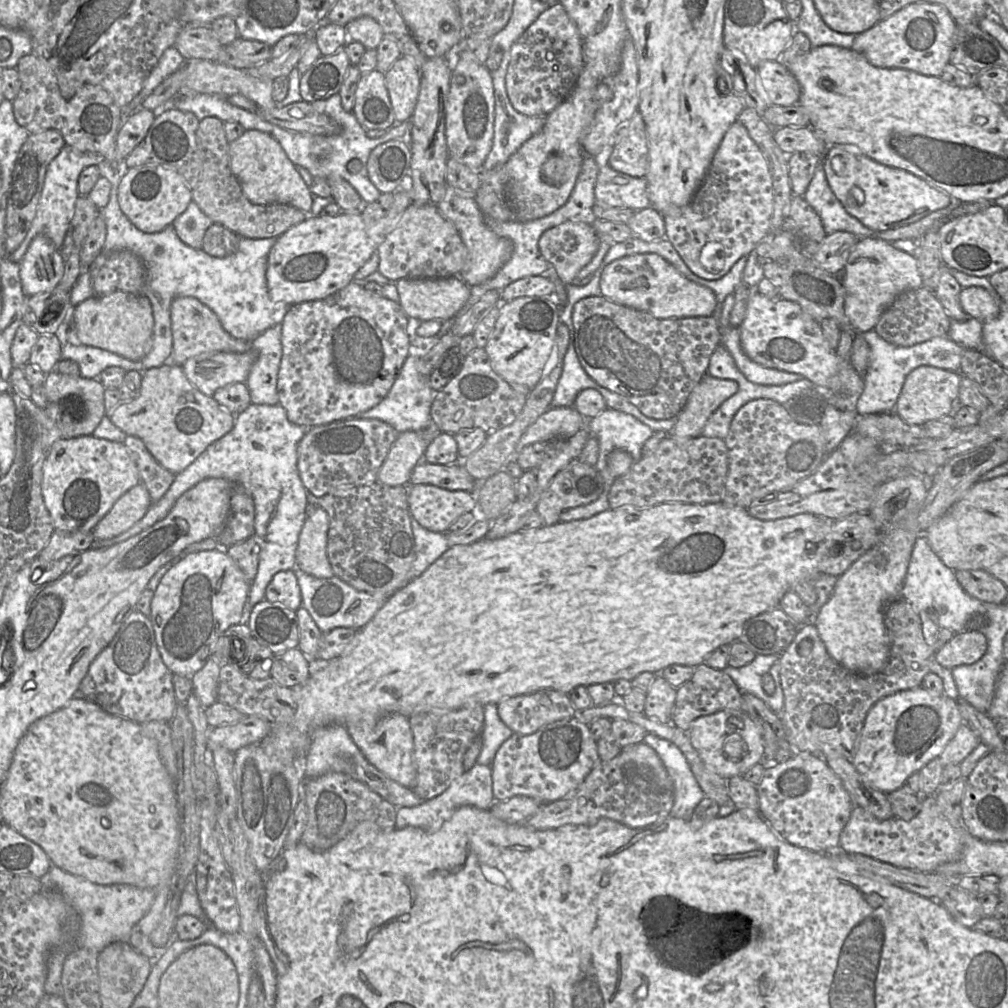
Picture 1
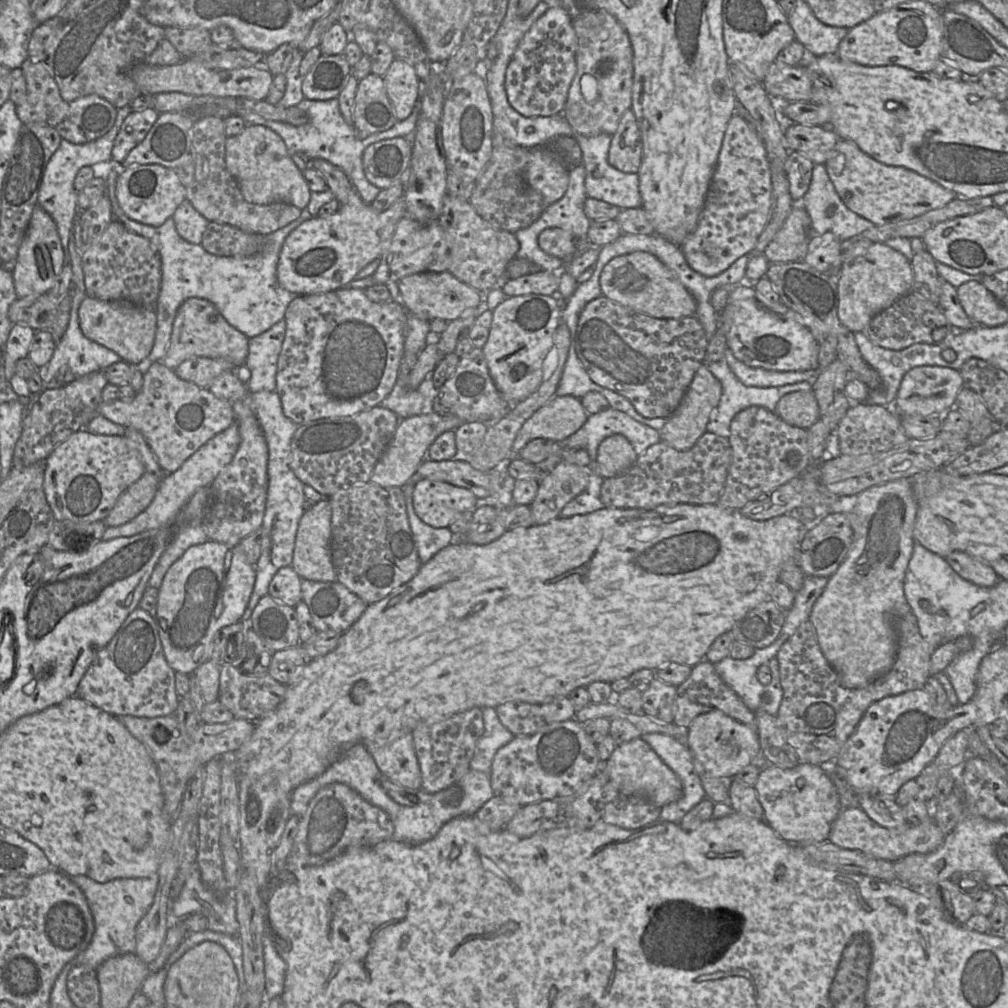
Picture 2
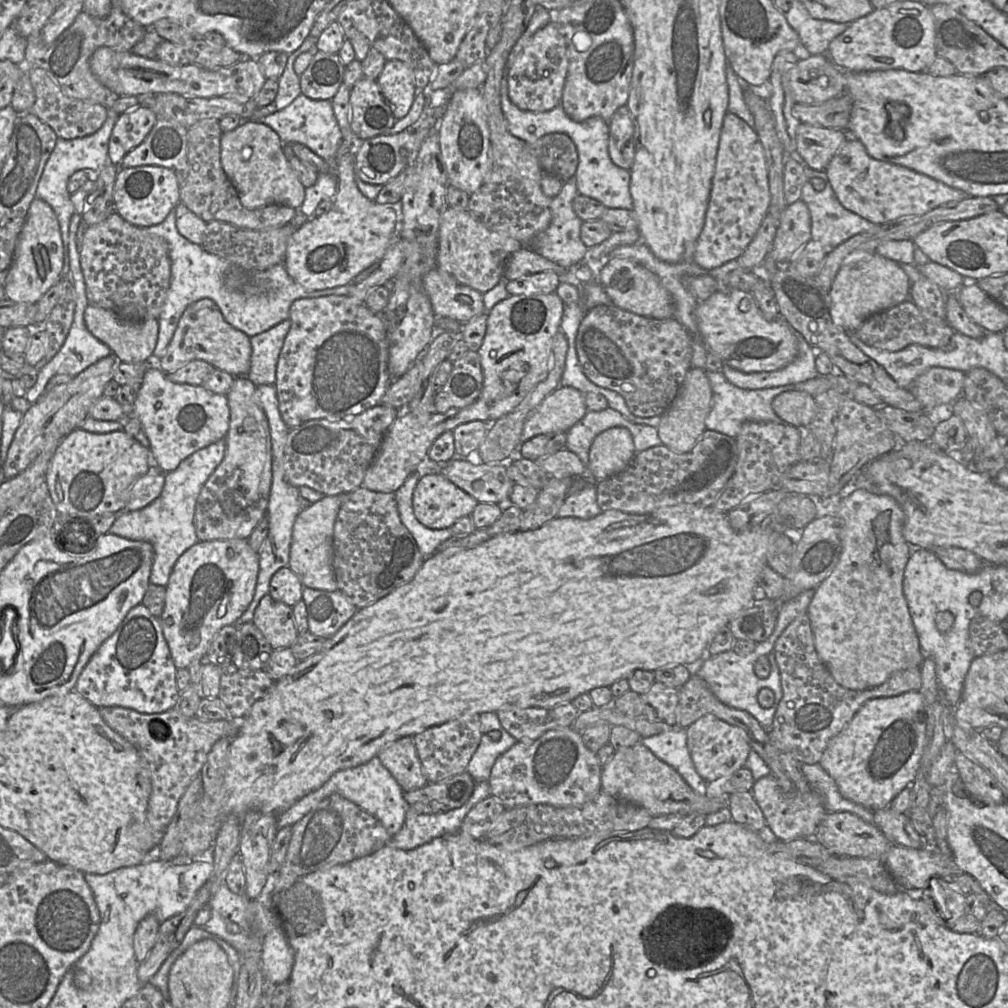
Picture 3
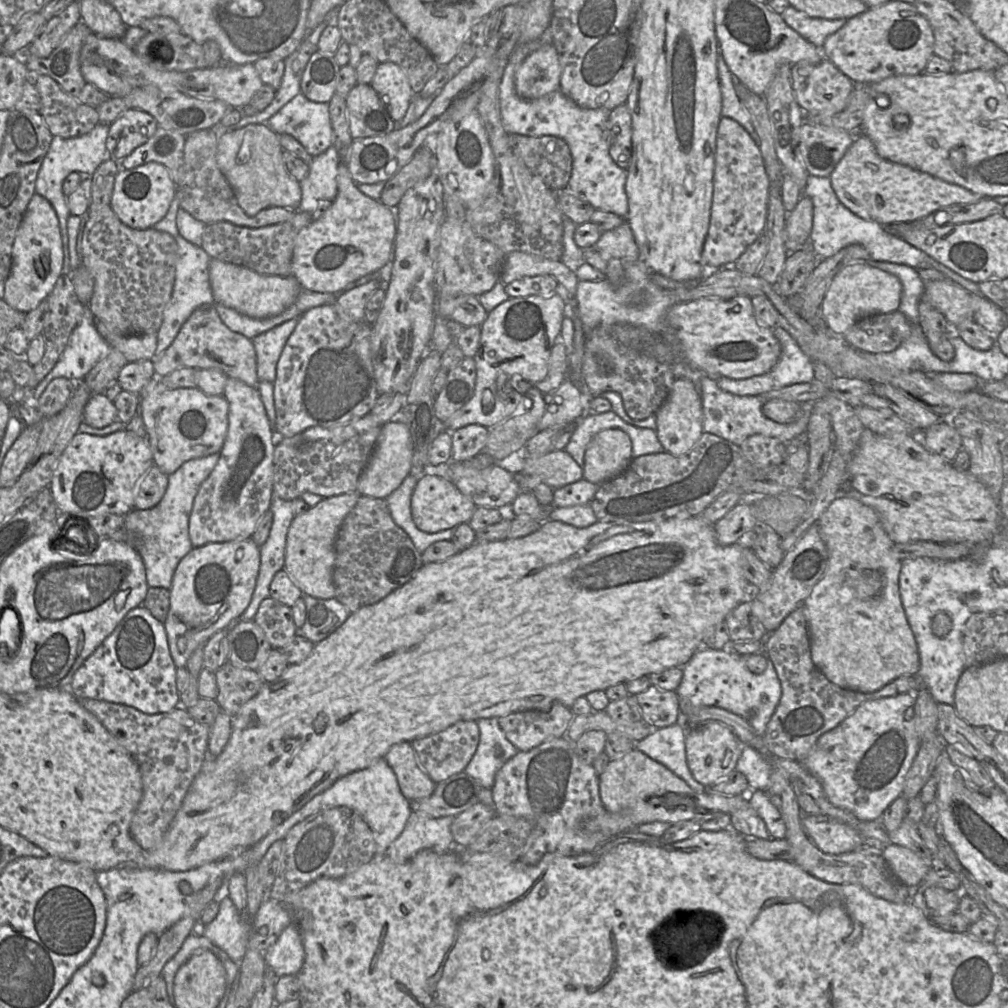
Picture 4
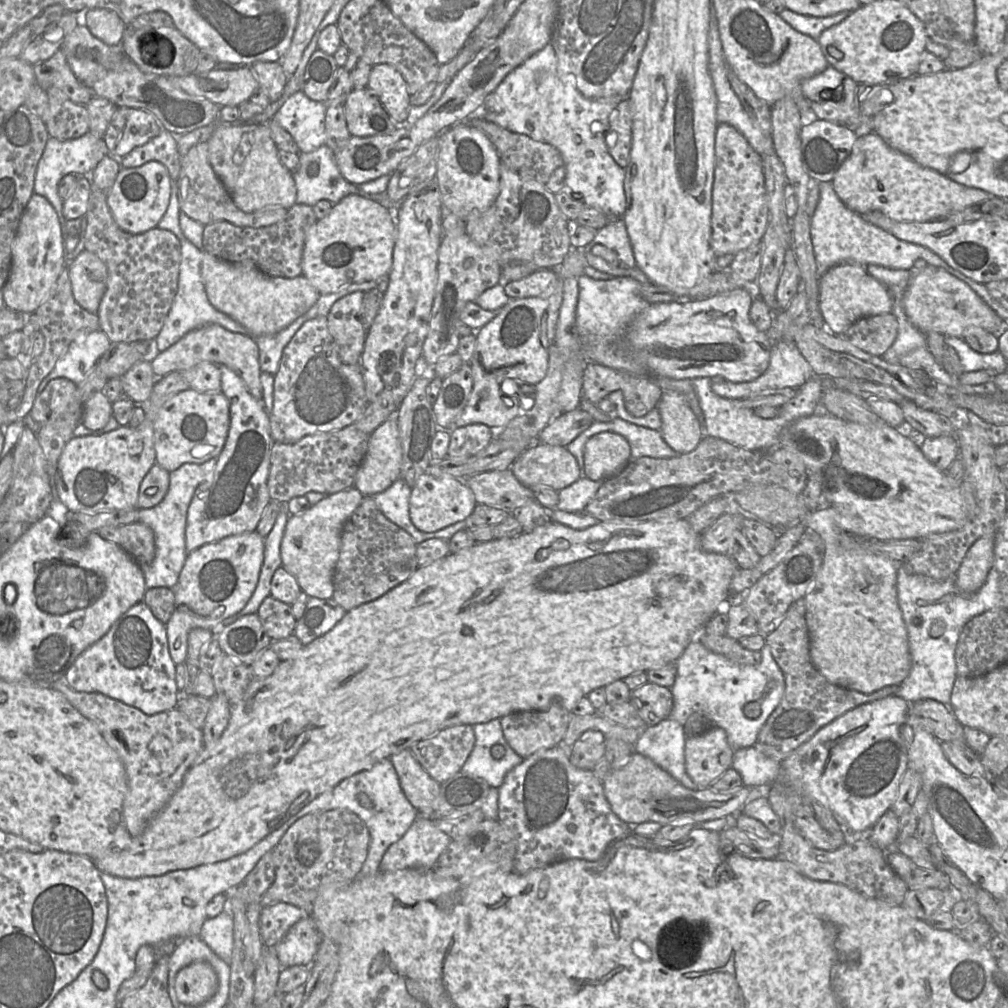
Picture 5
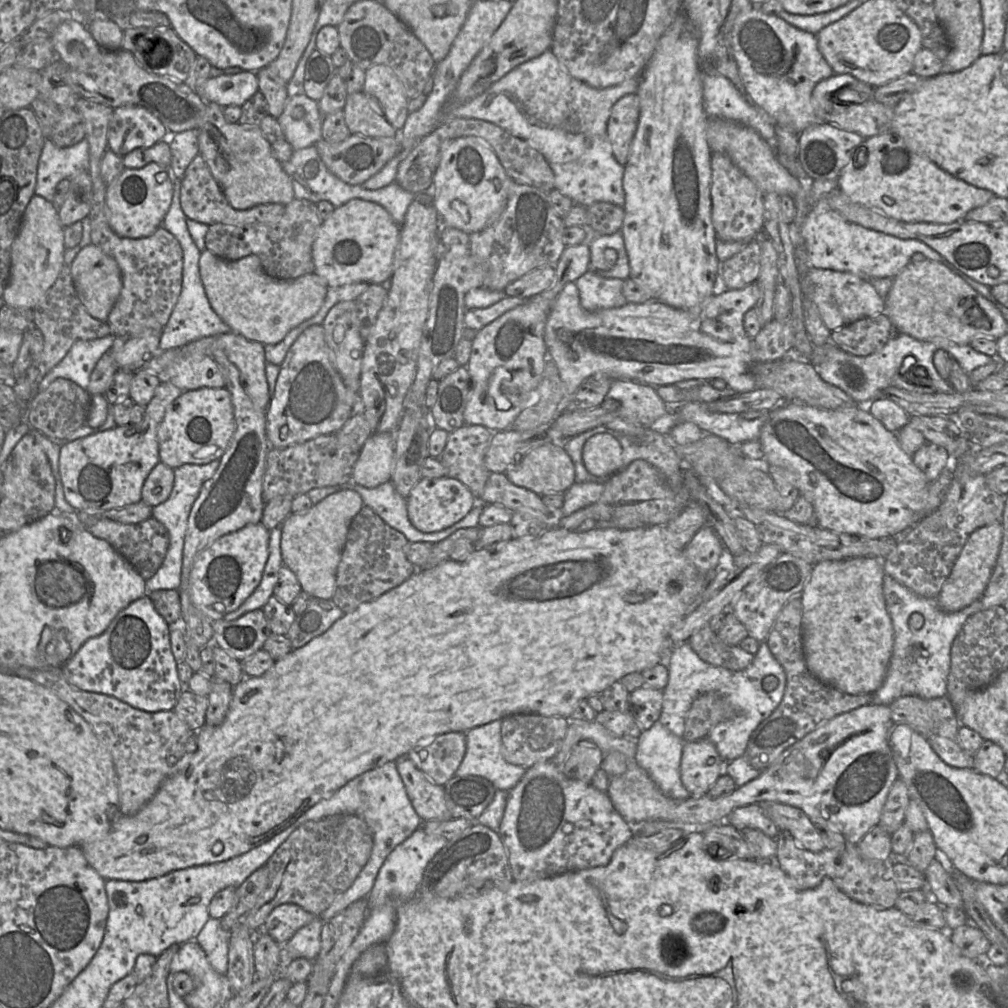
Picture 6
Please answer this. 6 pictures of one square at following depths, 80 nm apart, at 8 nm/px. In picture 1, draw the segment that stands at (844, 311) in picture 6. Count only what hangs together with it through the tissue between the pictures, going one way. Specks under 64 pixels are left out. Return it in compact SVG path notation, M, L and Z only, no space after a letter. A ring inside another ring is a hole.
M875 235L860 238L844 267L844 310L852 328L863 333L873 330L881 314L898 295L922 286L916 255L908 254Z

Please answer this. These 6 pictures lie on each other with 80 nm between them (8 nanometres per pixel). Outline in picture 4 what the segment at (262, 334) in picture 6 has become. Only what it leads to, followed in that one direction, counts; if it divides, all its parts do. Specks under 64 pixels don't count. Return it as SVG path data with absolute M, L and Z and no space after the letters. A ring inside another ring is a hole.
M211 258L208 271L215 302L253 318L267 318L282 313L295 302L302 289L294 276L263 275L216 258Z

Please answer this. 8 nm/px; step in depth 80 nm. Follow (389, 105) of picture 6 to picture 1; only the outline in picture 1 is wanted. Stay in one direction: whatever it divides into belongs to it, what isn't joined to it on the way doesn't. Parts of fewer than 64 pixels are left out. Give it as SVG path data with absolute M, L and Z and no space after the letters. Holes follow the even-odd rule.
M405 56L394 61L385 73L385 83L396 121L410 121L417 103L420 82L419 68Z

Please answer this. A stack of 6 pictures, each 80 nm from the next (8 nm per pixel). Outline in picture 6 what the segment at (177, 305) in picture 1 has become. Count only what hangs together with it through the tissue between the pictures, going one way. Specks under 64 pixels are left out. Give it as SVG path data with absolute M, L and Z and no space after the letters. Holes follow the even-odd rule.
M228 332L206 336L193 340L182 347L159 352L146 361L141 369L160 374L163 373L164 369L166 369L175 358L213 357L215 351L223 351L229 361L237 367L240 374L241 385L250 397L252 403L257 409L266 411L270 402L270 393L265 374L266 360L264 345L258 341L249 340L238 333Z

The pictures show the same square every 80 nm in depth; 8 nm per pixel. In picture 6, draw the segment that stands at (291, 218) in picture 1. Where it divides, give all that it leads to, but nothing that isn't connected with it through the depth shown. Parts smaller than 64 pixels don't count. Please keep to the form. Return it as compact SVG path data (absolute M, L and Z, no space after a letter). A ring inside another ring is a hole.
M198 154L187 167L180 189L180 204L185 216L198 223L212 225L223 223L229 225L248 225L264 222L278 222L285 212L280 203L268 203L254 206L247 210L236 210L227 201L219 184L212 176L203 157Z

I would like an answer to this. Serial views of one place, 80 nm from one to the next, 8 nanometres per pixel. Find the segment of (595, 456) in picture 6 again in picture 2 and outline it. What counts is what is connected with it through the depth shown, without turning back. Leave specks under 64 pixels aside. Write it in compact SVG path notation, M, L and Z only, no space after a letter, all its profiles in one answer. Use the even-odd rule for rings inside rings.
M621 434L606 437L598 446L598 474L605 478L615 477L628 470L638 455L628 439Z

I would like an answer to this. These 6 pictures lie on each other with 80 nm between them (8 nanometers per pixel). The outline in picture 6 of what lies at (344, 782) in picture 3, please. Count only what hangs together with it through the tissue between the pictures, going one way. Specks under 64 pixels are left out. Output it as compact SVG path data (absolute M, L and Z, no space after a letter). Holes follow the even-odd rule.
M388 761L377 768L356 776L331 796L320 800L302 814L302 823L317 821L337 814L354 814L361 817L373 833L373 847L369 860L353 884L318 916L322 921L331 919L351 903L367 897L387 856L422 825L422 819L416 813L408 798L397 770L396 761Z

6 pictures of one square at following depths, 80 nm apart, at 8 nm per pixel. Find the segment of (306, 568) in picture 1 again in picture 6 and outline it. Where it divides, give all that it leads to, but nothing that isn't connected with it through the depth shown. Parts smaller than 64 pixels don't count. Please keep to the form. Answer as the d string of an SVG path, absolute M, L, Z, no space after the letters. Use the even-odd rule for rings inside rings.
M343 489L328 495L305 513L291 513L281 523L280 549L283 565L295 574L302 590L311 597L332 599L336 589L337 568L349 527L363 506L363 500L358 492Z

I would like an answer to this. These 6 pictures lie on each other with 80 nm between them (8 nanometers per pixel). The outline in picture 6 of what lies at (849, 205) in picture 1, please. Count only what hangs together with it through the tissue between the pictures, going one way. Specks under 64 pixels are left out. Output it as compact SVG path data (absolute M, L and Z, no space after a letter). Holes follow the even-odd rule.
M887 132L868 137L863 141L862 146L867 148L866 164L861 168L855 167L854 153L851 161L841 170L837 178L837 189L852 202L881 214L903 222L952 223L963 220L970 210L985 205L993 197L998 197L990 190L978 188L949 174L925 155L914 151L895 133Z

